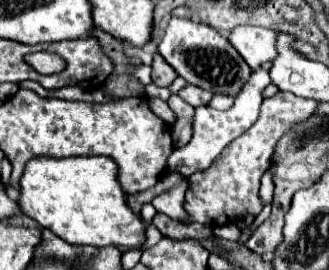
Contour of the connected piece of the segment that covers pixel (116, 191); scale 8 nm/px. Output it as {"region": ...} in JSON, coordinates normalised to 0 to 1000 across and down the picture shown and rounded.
{"region":[[[331,581],[94,589],[64,663],[58,752],[76,796],[216,907],[356,907],[410,922],[441,900],[441,833],[386,759],[386,715],[362,678],[356,604]]]}

